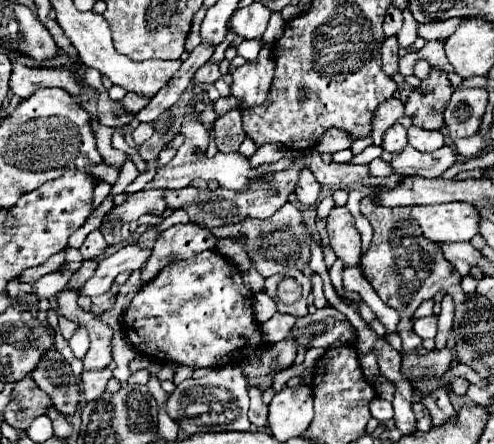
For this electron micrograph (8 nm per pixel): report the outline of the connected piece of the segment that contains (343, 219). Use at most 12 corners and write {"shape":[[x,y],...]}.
{"shape":[[346,206],[328,216],[330,246],[346,266],[360,264],[360,232]]}

